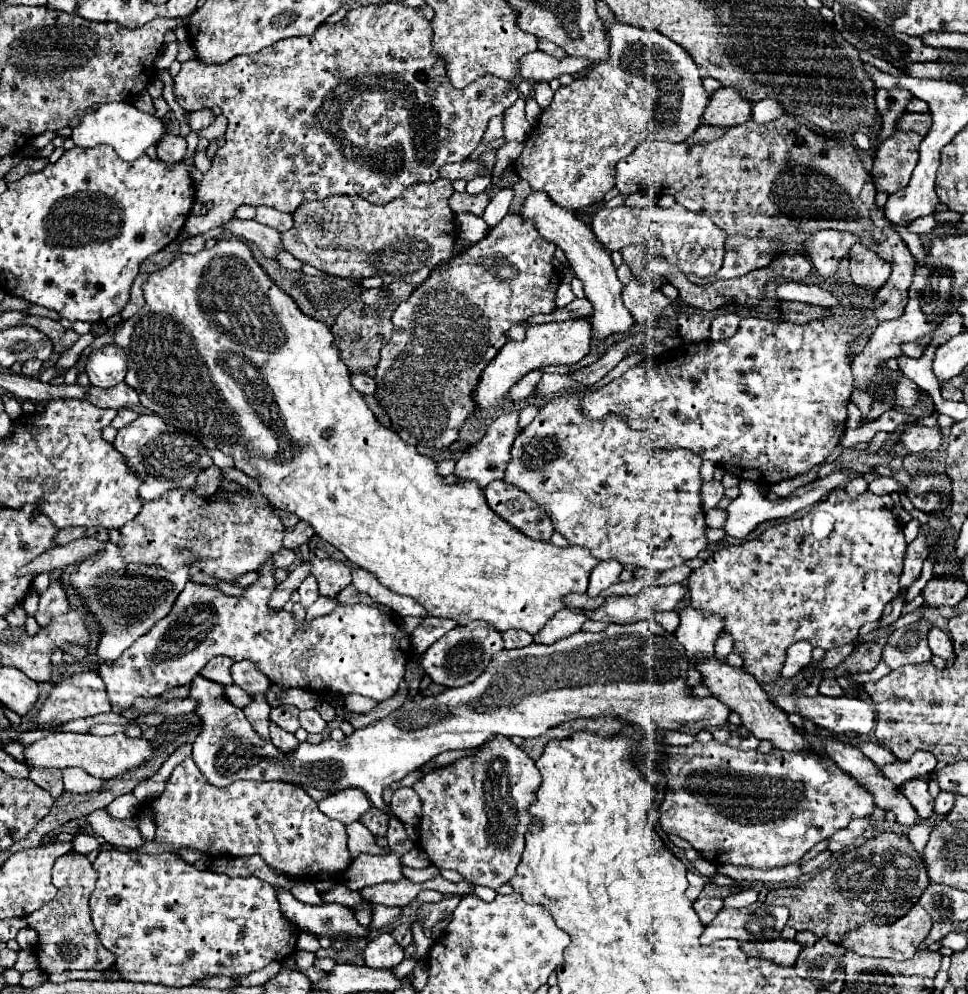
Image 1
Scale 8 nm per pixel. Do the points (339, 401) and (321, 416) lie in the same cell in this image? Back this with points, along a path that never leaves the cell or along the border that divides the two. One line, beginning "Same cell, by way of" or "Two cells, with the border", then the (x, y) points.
Same cell, by way of (332, 405)

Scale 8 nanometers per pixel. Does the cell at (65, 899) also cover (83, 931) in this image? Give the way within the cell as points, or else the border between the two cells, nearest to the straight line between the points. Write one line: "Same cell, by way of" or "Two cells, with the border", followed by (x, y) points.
Same cell, by way of (69, 908), (81, 915)

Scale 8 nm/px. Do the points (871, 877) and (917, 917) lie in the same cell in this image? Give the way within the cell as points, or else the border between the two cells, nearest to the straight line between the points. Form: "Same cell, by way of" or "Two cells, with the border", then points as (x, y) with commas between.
Two cells, with the border (884, 925), (899, 920), (899, 917), (903, 917), (905, 913), (908, 913), (913, 905), (918, 904)

